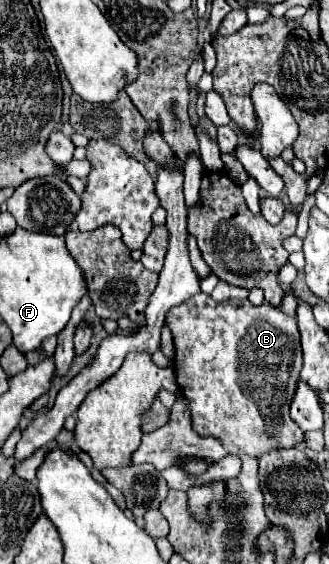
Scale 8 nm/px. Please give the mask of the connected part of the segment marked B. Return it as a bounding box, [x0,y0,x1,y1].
[165,291,303,457]

